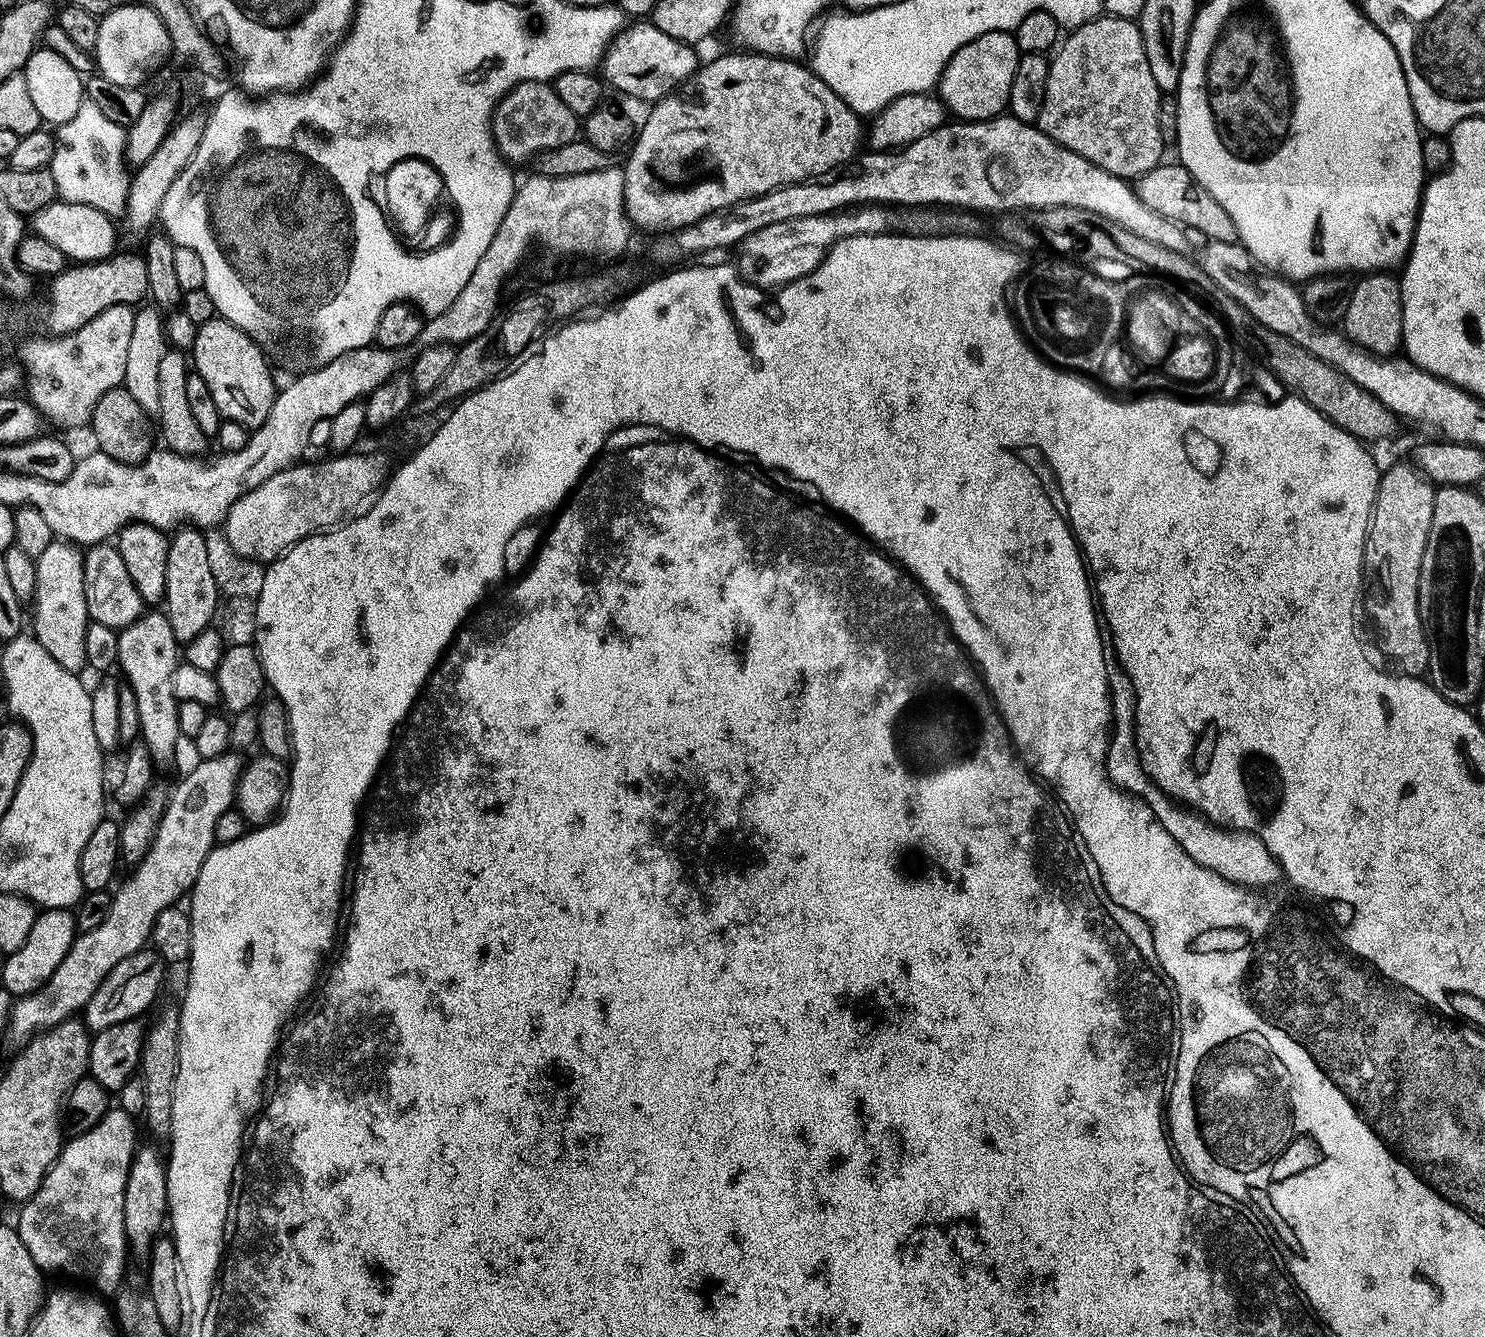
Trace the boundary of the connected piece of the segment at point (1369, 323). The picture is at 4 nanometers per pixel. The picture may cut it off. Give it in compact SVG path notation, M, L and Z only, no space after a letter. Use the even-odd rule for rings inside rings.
M1387 271L1364 274L1351 285L1342 331L1357 348L1366 348L1375 356L1391 357L1401 351L1404 343L1402 330L1402 294L1400 282Z

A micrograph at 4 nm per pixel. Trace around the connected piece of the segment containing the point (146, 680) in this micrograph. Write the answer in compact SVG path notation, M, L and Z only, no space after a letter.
M148 610L134 623L119 629L116 664L124 671L127 687L134 690L134 698L138 701L138 718L142 740L149 748L149 754L157 765L168 764L176 752L176 743L182 740L178 726L178 706L180 701L174 694L174 670L182 660L182 645L174 638L174 629L170 627L168 617L160 610Z

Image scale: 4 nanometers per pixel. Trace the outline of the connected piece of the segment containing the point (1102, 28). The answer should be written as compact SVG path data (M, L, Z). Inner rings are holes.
M1097 16L1095 20L1071 29L1059 41L1058 47L1050 60L1050 74L1046 78L1046 98L1042 102L1038 127L1054 142L1066 146L1066 150L1074 150L1074 154L1094 162L1094 166L1098 166L1102 170L1121 178L1139 178L1145 176L1149 170L1161 163L1163 156L1160 155L1166 151L1162 130L1158 130L1158 106L1161 99L1162 93L1158 82L1154 82L1154 74L1150 71L1150 62L1146 62L1146 46L1142 46L1139 23L1135 19L1126 16Z

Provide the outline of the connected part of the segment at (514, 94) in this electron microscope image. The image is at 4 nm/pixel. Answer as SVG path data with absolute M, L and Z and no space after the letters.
M522 80L515 84L498 102L496 113L492 116L492 136L496 140L496 148L509 165L524 164L535 161L539 152L554 150L558 146L566 146L566 142L577 139L578 117L558 98L555 87L542 80Z

